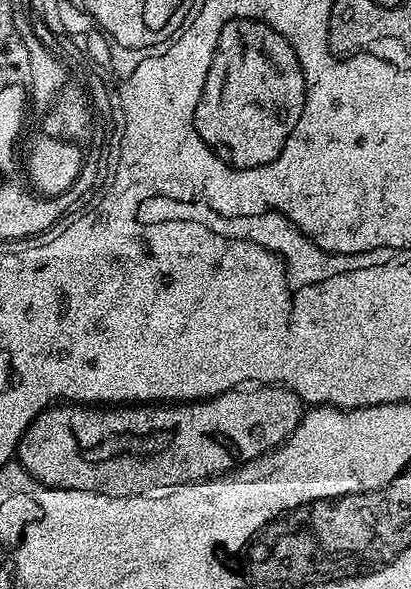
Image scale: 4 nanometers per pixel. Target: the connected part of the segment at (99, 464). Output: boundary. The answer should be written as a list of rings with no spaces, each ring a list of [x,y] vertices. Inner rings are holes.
[[[259,383],[254,387],[240,387],[230,389],[216,397],[209,397],[206,401],[189,401],[186,403],[148,403],[146,405],[125,405],[122,407],[92,407],[74,403],[56,403],[45,410],[25,431],[19,440],[17,460],[19,464],[39,480],[39,484],[47,485],[50,489],[72,489],[73,491],[93,491],[94,493],[108,493],[114,497],[130,497],[132,495],[147,495],[152,491],[167,491],[177,485],[190,485],[192,481],[206,481],[209,477],[227,475],[236,467],[262,457],[276,449],[284,439],[297,427],[305,412],[304,402],[292,389],[274,383]]]

